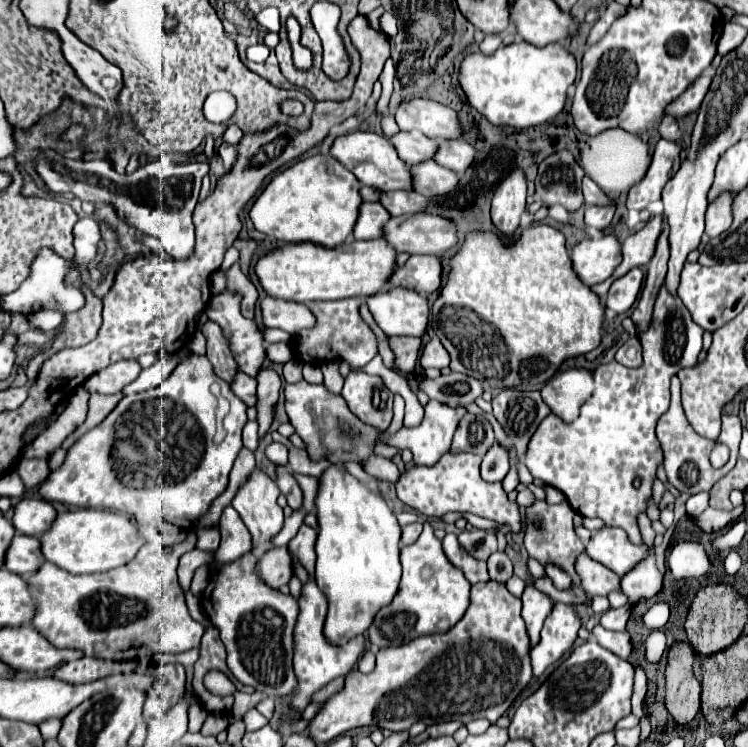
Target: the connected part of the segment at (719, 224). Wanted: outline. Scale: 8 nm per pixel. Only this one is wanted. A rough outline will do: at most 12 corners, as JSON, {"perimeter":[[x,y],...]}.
{"perimeter":[[731,195],[711,203],[705,233],[717,237],[731,223]]}

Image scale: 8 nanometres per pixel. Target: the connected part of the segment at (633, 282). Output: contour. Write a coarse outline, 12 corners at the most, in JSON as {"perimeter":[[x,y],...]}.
{"perimeter":[[631,269],[613,281],[607,309],[625,313],[637,301],[643,271]]}

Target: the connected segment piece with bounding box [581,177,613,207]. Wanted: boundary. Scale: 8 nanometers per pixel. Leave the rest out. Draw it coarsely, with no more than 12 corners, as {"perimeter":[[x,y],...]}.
{"perimeter":[[583,177],[583,197],[587,205],[607,207],[607,197],[589,177]]}

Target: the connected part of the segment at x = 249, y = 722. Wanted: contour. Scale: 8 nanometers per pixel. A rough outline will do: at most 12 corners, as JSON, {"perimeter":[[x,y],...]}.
{"perimeter":[[257,709],[243,717],[247,731],[261,729],[269,723]]}

